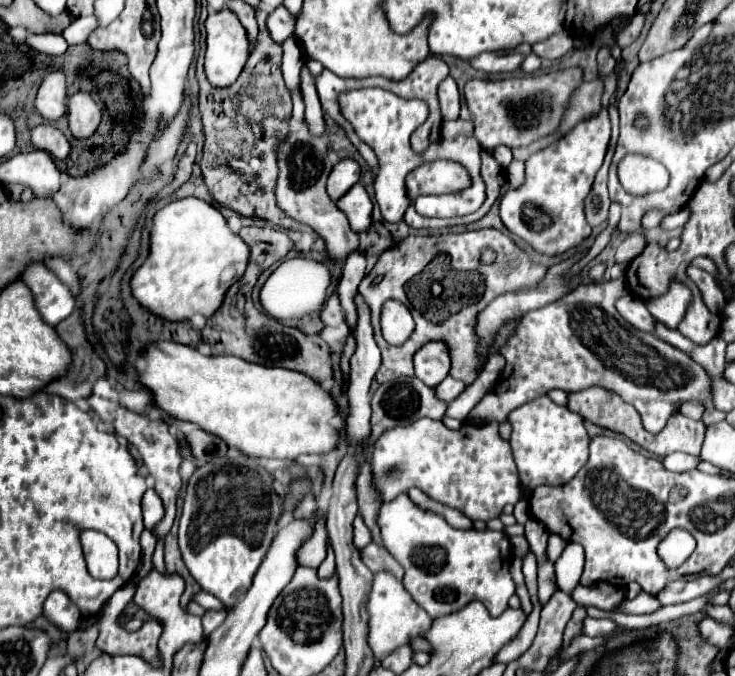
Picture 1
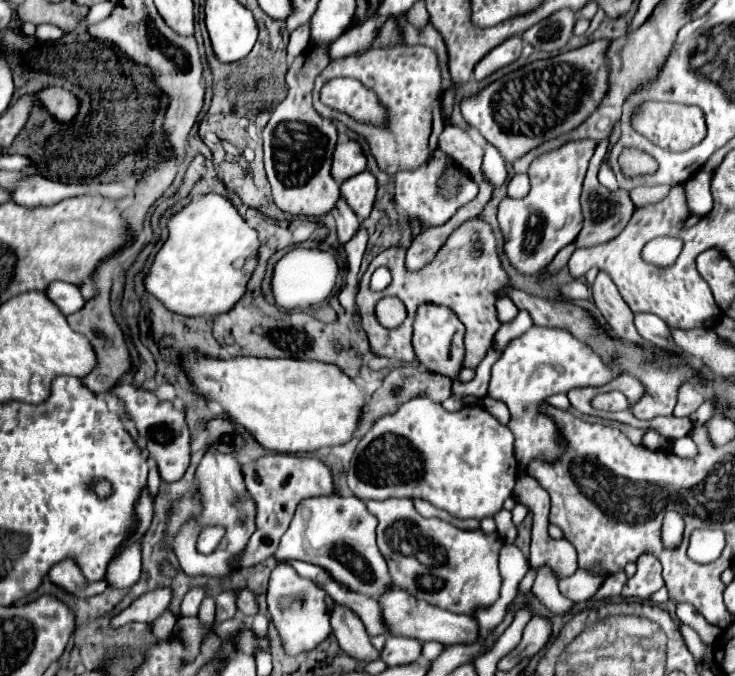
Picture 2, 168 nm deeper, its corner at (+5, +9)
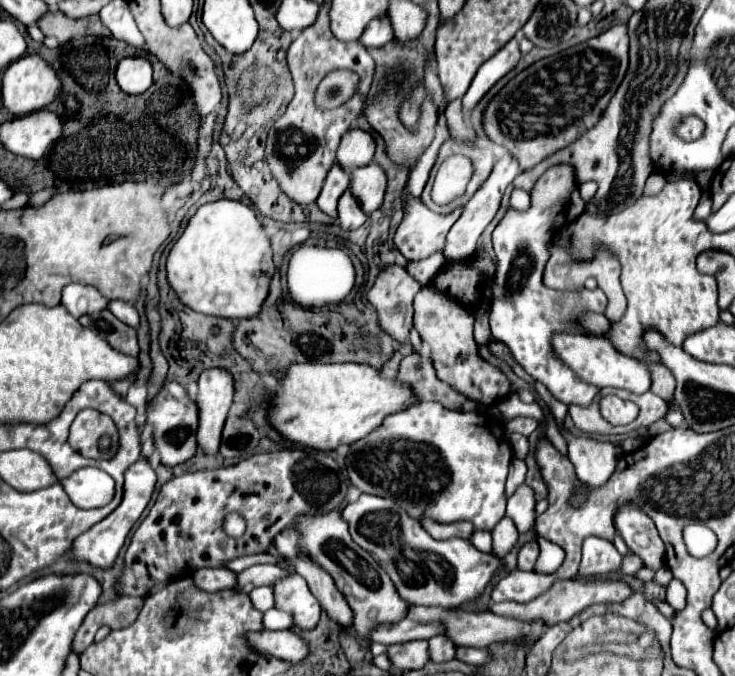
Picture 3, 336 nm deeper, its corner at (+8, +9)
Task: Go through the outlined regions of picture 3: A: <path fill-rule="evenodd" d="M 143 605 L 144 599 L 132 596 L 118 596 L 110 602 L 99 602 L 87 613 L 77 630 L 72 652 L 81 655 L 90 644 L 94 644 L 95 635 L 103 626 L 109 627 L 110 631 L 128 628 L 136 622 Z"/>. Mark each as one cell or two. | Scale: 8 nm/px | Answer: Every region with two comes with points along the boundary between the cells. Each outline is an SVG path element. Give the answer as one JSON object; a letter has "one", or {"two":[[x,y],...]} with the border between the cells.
{"A":"one"}

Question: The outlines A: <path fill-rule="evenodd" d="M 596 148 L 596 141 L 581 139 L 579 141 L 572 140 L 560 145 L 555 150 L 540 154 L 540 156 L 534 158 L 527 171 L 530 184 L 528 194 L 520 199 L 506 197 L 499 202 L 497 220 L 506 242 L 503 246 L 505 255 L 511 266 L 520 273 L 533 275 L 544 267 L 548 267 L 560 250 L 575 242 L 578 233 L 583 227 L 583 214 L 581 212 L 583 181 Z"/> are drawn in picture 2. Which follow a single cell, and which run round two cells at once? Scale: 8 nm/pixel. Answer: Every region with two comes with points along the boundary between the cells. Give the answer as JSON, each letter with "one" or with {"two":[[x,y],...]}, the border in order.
{"A":"one"}

